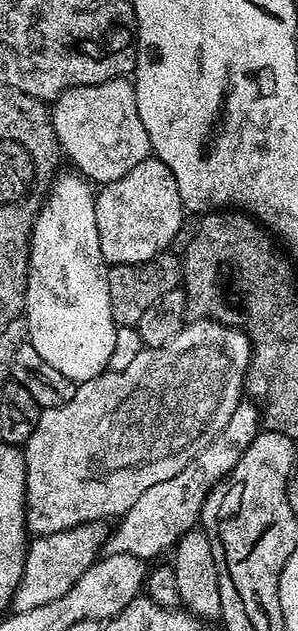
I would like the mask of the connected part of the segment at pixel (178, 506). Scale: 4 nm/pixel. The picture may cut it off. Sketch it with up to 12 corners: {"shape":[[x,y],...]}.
{"shape":[[243,402],[172,478],[148,486],[108,536],[151,561],[199,523],[208,494],[260,431]]}

